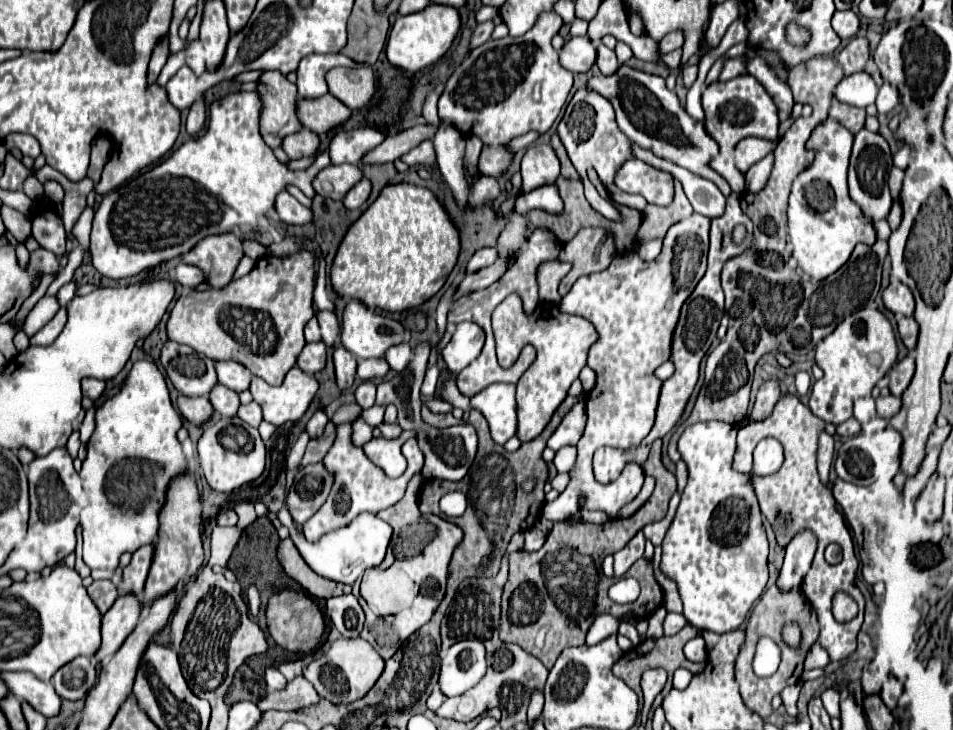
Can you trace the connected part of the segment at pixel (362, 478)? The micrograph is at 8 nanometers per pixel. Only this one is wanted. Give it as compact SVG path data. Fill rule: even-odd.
M340 424L338 426L338 438L334 442L334 446L330 448L330 452L324 458L324 466L336 476L336 484L332 488L332 494L328 496L326 504L304 524L304 536L308 542L318 542L324 534L344 528L348 526L358 514L362 512L370 512L370 514L378 514L384 508L394 506L398 500L402 500L408 482L412 480L414 474L422 472L424 468L424 452L418 446L418 442L414 438L410 438L404 448L402 448L406 460L408 460L408 468L404 472L404 476L390 480L382 474L380 468L376 468L374 464L370 464L370 460L364 456L362 448L354 448L350 442L350 424Z

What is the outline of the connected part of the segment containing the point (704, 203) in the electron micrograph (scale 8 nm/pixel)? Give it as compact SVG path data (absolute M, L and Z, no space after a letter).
M654 156L652 166L656 166L658 170L670 172L674 178L678 178L682 182L684 192L696 212L700 212L708 218L716 218L716 216L724 214L726 196L716 188L716 184L712 184L710 180L704 180L704 178L668 162L668 160L660 160L658 156Z

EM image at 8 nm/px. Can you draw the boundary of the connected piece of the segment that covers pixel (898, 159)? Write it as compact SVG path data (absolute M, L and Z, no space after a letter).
M902 144L902 148L894 154L894 166L906 170L914 158L914 148L910 144Z

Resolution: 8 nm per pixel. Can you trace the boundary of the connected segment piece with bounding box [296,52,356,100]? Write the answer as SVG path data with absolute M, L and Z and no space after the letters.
M312 54L306 56L298 66L298 96L320 98L328 94L326 74L336 66L356 66L356 62L344 54Z

